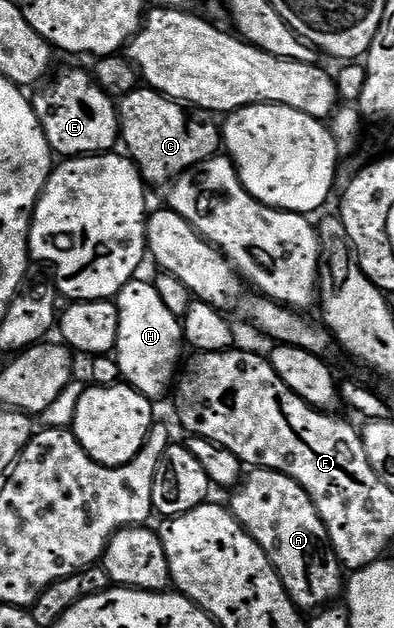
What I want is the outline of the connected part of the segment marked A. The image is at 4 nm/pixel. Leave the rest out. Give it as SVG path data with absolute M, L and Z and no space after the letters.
M254 468L245 475L244 480L238 483L231 494L234 495L231 496L230 502L228 501L230 513L254 537L256 544L260 544L260 548L270 558L270 563L274 565L274 570L280 576L288 596L299 611L314 612L319 608L329 607L333 603L330 601L337 594L339 597L343 593L344 567L332 548L328 528L324 528L324 520L318 515L318 509L314 507L308 492L304 492L304 488L286 474Z

